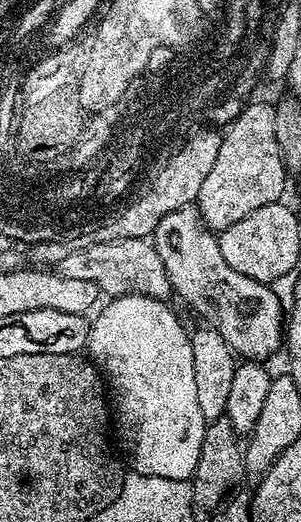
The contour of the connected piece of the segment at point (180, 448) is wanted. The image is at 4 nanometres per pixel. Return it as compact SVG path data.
M126 294L112 298L106 304L108 306L103 311L100 309L94 315L95 322L93 318L90 323L91 331L85 350L109 387L114 437L116 434L123 441L124 448L131 453L134 473L161 476L165 480L190 479L197 468L202 437L205 436L208 425L197 404L191 334L179 323L178 316L167 307L168 303L158 298L144 294Z

